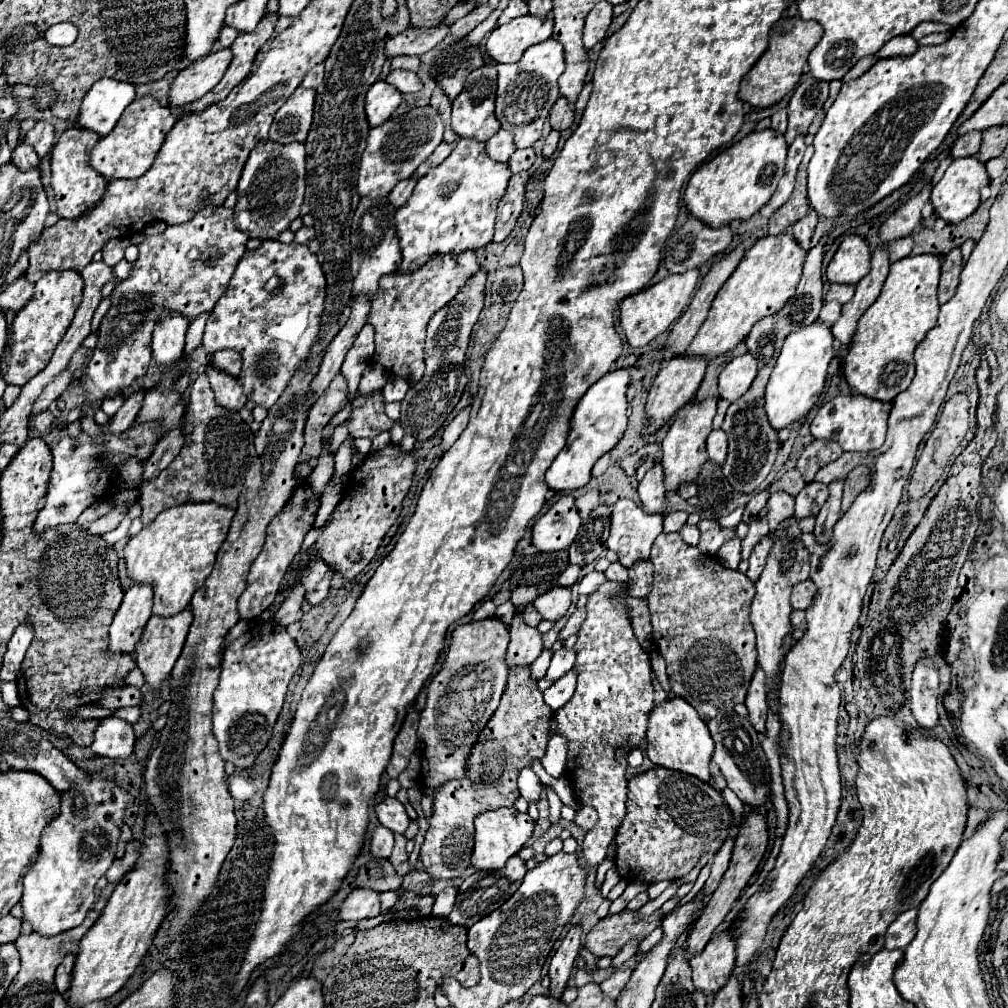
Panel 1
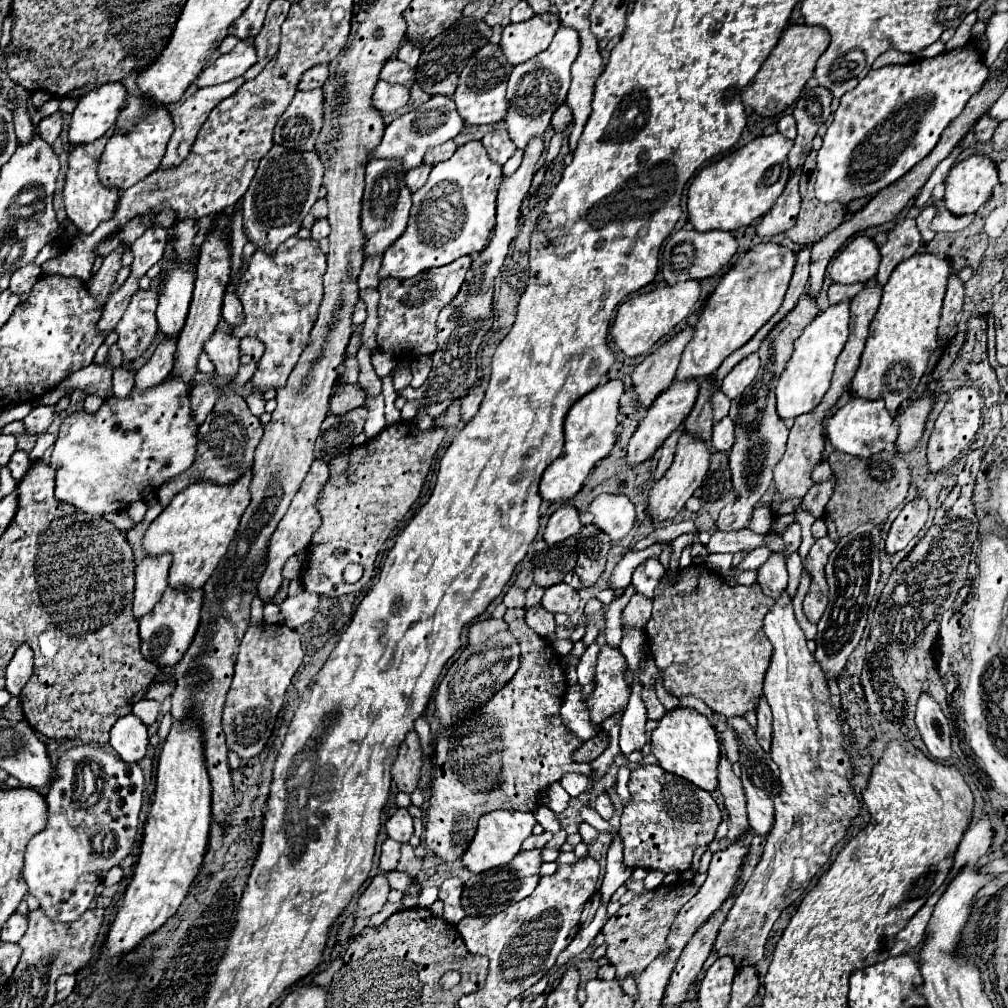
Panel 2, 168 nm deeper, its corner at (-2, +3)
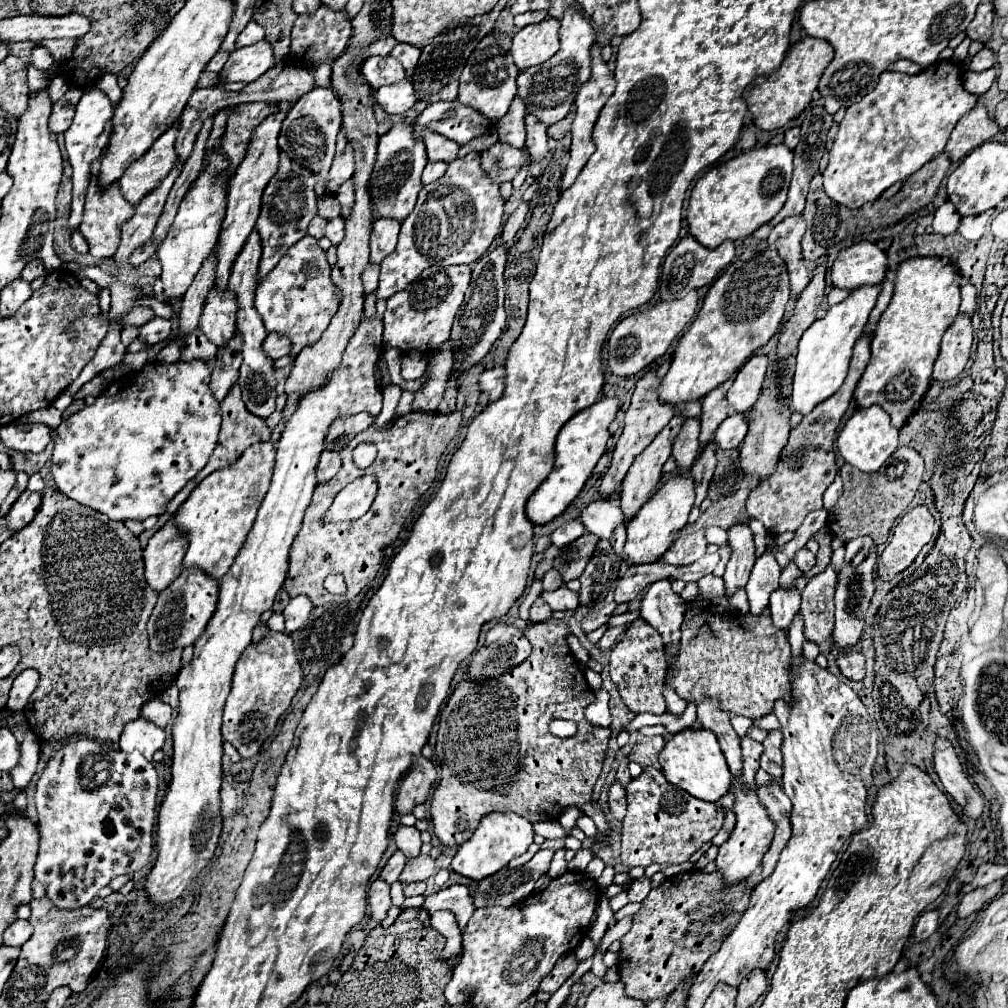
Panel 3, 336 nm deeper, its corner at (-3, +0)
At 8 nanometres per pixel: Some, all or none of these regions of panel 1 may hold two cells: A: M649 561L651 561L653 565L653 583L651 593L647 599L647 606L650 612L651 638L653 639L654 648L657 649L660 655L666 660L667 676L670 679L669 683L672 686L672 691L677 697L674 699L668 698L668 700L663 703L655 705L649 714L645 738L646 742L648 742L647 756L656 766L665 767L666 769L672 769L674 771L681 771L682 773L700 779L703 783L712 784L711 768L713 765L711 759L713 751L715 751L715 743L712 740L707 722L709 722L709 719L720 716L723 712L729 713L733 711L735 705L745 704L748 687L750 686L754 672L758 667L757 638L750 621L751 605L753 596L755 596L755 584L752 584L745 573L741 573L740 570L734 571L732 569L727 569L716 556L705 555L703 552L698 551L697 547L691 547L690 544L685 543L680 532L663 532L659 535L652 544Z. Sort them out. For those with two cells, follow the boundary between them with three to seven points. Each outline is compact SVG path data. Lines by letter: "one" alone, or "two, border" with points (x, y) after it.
A: two, border (677, 697), (683, 698), (706, 722)

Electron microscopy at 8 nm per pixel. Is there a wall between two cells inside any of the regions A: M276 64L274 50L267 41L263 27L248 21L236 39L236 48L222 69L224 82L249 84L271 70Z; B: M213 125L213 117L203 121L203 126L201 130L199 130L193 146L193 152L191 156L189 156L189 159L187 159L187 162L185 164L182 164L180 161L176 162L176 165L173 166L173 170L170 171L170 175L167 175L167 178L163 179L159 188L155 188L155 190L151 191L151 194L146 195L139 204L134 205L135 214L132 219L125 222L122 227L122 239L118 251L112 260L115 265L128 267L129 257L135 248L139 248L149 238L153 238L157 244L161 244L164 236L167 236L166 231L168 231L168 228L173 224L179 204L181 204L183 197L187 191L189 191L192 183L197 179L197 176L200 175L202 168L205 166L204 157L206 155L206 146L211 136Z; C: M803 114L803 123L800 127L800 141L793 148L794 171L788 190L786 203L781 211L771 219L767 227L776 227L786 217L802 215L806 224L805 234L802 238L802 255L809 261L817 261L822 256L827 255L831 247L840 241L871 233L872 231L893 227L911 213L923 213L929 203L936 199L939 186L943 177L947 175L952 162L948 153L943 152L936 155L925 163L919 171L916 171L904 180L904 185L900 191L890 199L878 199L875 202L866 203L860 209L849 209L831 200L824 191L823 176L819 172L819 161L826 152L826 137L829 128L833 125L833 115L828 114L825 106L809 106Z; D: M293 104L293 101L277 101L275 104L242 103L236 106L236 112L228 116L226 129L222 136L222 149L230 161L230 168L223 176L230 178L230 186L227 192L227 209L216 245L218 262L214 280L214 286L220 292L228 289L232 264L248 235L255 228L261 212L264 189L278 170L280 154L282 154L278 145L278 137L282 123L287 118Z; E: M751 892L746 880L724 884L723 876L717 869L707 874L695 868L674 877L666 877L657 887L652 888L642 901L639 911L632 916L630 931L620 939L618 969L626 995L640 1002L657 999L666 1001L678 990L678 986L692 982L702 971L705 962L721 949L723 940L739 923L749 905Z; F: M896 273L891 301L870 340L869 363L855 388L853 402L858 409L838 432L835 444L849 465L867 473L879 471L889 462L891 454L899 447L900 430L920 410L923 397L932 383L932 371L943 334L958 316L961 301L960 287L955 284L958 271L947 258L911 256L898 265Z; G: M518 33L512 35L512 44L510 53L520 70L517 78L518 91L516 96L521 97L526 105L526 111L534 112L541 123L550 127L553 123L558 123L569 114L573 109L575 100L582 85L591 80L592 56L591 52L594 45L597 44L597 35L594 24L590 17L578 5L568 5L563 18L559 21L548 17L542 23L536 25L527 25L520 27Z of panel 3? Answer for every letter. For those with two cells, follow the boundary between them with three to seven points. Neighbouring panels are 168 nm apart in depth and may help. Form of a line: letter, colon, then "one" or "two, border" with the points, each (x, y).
A: two, border (265, 38), (248, 46), (236, 48)
B: two, border (183, 164), (158, 216), (151, 234), (152, 237)
C: two, border (818, 174), (809, 182), (802, 214)
D: two, border (275, 104), (276, 110), (251, 132), (243, 158), (229, 177)
E: one
F: two, border (858, 408), (879, 405), (888, 414), (890, 422), (900, 429)
G: two, border (560, 21), (558, 31), (559, 47), (556, 51), (543, 62), (529, 66), (520, 72)

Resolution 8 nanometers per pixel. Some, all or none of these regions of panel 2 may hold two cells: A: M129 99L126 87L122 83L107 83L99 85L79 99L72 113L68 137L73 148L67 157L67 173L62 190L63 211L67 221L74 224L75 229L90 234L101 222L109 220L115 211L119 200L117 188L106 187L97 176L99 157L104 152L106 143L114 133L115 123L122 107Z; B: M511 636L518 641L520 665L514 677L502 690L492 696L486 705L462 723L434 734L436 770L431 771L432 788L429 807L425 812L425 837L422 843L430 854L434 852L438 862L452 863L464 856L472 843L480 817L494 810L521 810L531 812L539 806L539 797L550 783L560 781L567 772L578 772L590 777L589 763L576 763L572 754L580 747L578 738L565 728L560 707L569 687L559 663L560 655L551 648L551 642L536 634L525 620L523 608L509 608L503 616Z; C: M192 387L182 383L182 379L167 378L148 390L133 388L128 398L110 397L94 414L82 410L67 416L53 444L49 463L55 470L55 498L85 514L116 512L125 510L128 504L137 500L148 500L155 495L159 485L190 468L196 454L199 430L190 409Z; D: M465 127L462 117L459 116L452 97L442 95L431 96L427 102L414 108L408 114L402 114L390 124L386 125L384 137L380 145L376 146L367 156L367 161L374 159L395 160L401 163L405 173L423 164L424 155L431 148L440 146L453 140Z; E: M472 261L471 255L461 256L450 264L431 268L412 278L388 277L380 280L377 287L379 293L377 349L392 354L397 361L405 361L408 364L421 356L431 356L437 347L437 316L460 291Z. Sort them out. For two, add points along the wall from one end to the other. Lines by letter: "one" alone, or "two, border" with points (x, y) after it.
A: two, border (114, 127), (111, 126), (96, 139), (73, 145)
B: one
C: one
D: one
E: one

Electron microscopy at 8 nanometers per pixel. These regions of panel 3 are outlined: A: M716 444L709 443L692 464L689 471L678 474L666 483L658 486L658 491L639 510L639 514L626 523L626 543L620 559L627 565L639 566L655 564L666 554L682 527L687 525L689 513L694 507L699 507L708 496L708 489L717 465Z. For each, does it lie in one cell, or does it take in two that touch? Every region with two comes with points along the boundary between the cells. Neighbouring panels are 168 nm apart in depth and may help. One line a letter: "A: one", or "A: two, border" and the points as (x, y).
A: two, border (689, 471), (694, 489), (694, 505)

